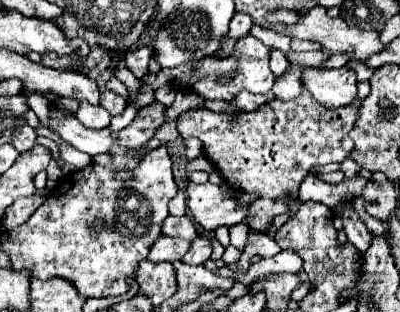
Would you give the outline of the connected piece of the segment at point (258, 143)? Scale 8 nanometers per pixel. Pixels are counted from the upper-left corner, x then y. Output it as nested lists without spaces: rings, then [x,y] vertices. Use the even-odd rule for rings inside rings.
[[[308,92],[300,94],[300,98],[282,102],[274,98],[272,102],[252,110],[252,112],[236,112],[234,118],[232,114],[222,114],[222,112],[212,112],[208,108],[196,108],[196,110],[186,110],[178,116],[176,128],[182,138],[198,138],[204,144],[204,154],[206,158],[218,168],[222,180],[234,190],[234,192],[248,192],[254,194],[256,200],[248,204],[248,226],[252,230],[262,232],[268,228],[274,216],[286,212],[284,206],[284,192],[292,192],[296,196],[298,184],[310,174],[312,168],[330,164],[330,162],[342,162],[344,158],[350,156],[350,150],[354,148],[348,132],[352,130],[356,118],[358,118],[358,106],[360,104],[350,104],[344,108],[336,110],[326,110],[322,104],[314,102]]]

